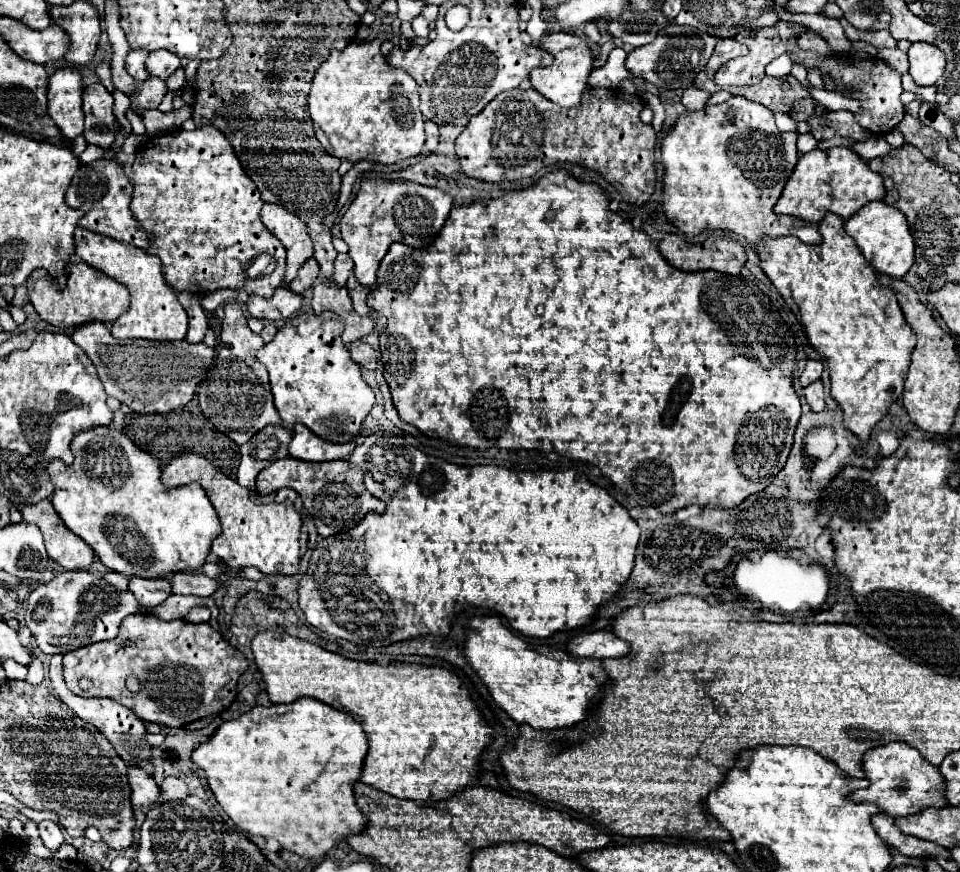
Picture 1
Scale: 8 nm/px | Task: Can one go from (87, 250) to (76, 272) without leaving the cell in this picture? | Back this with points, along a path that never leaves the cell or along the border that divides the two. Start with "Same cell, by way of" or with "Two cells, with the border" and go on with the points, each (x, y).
Two cells, with the border (75, 258), (83, 260), (93, 269), (101, 271), (107, 277), (123, 284), (127, 291), (129, 291), (130, 309), (111, 324)

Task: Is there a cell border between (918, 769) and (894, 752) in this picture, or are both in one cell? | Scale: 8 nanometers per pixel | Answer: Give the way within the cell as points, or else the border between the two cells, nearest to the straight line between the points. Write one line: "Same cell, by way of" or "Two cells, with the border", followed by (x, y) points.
Same cell, by way of (917, 760)

